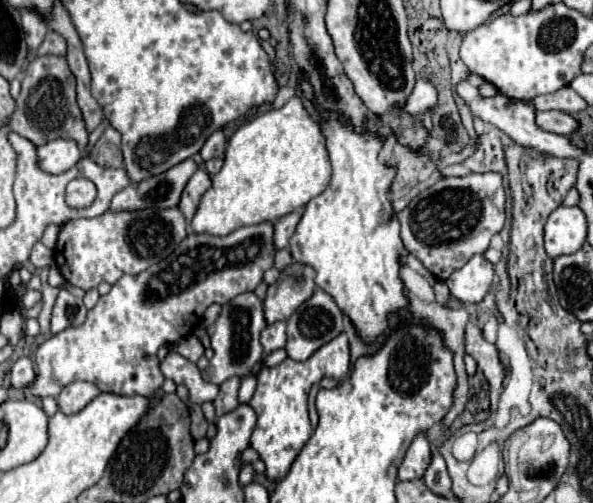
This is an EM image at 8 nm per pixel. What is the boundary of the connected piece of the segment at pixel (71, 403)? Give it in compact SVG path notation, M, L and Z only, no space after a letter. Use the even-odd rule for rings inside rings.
M74 382L68 384L60 396L56 398L58 408L64 414L76 414L80 412L88 402L92 402L96 396L100 394L100 390L94 384L86 384L86 382Z

